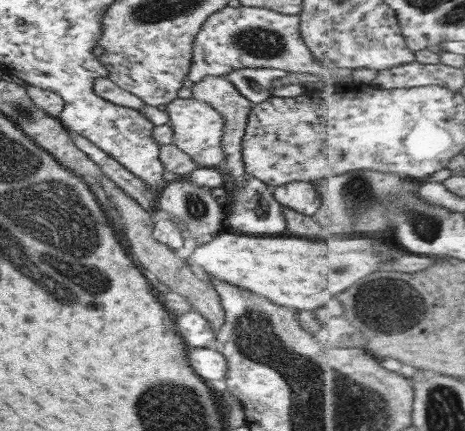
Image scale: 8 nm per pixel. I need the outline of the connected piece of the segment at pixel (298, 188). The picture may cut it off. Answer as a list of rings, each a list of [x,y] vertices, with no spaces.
[[[291,182],[275,189],[275,200],[283,207],[291,208],[295,212],[307,216],[313,216],[319,206],[321,197],[317,194],[317,189],[307,182]]]

